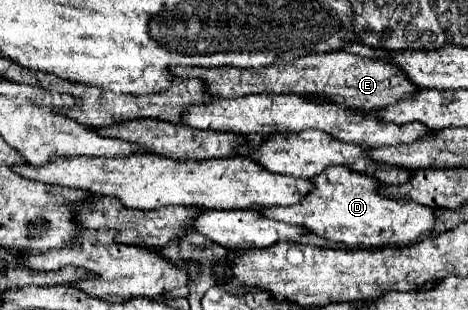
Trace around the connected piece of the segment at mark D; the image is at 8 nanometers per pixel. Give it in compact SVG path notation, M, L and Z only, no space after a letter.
M345 165L329 167L327 173L315 177L315 189L297 205L291 207L269 207L261 209L267 217L289 225L301 225L323 239L345 243L347 247L387 247L387 245L409 245L429 235L437 221L437 209L423 209L415 203L399 203L379 193L383 183L375 177L363 177Z

